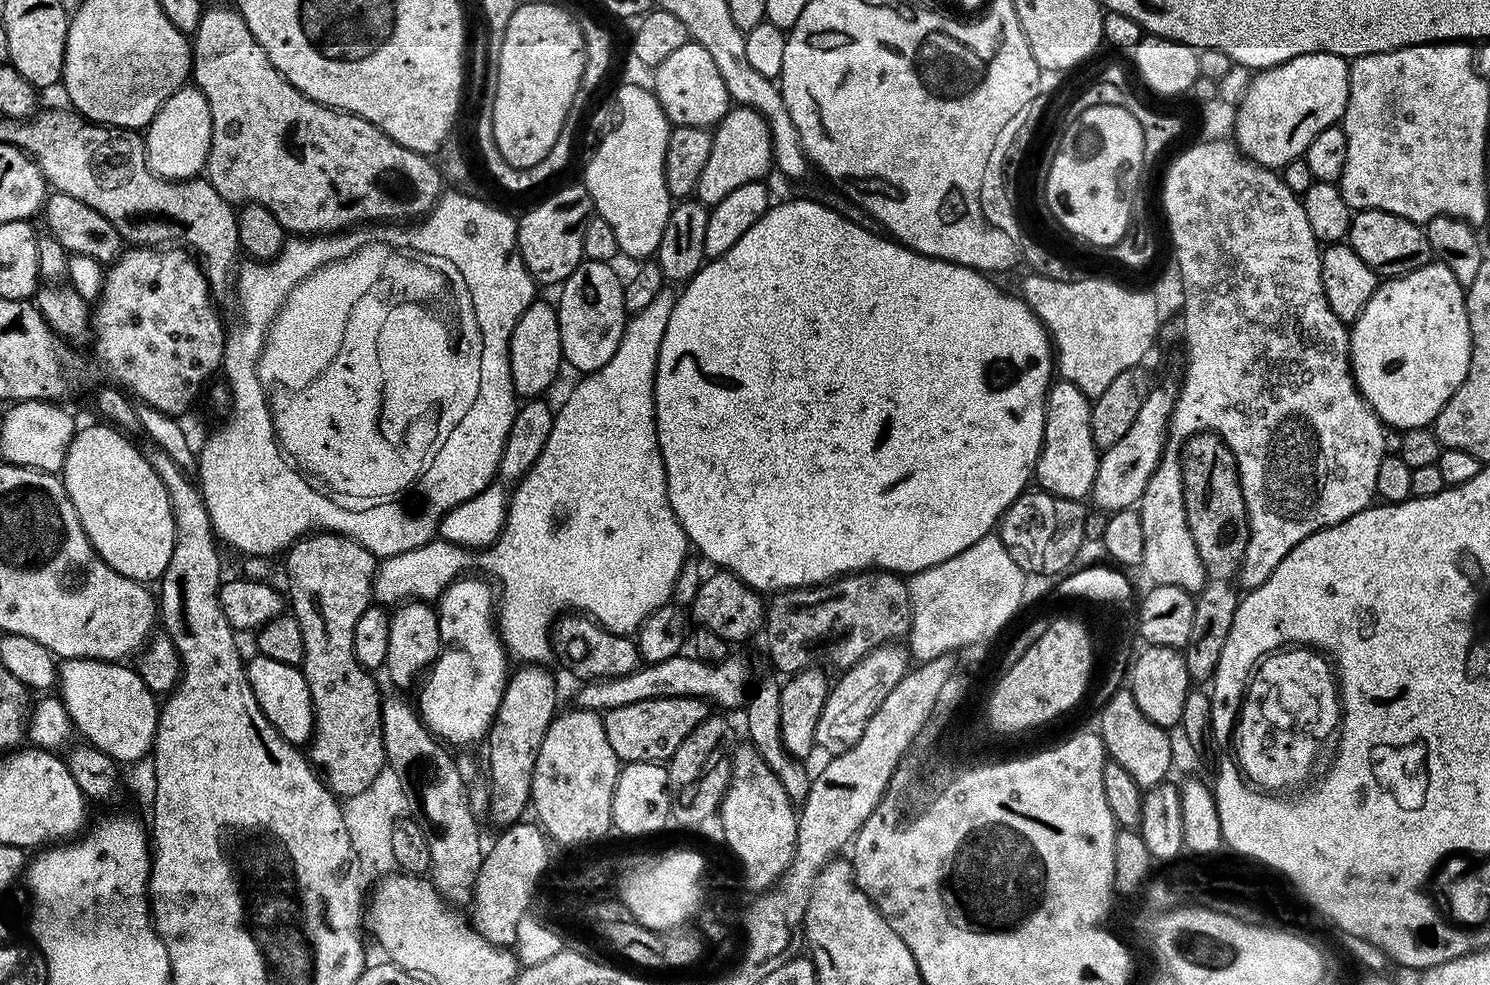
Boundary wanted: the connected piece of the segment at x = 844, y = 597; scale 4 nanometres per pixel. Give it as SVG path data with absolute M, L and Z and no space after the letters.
M857 570L841 575L838 583L840 588L833 590L831 604L820 600L805 608L788 608L781 616L773 618L772 632L776 635L776 645L772 648L772 660L778 671L791 673L792 664L803 662L808 640L816 644L819 640L832 639L832 660L840 670L847 670L872 651L877 643L876 636L883 632L909 631L908 586L897 573Z

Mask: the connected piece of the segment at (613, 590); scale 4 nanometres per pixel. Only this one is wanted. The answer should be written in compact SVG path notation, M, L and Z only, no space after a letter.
M664 286L657 291L654 299L645 308L639 309L636 316L627 321L624 325L624 337L620 340L618 350L614 350L614 358L606 362L594 374L596 384L580 384L568 396L568 401L555 413L550 430L550 438L544 444L544 448L530 467L521 475L518 483L511 489L508 501L508 511L504 514L504 529L495 544L483 549L479 553L481 573L489 572L491 579L498 586L498 631L507 655L516 662L544 662L550 651L550 640L544 636L516 636L516 600L532 616L537 616L540 620L548 620L559 617L569 610L579 610L587 614L592 620L596 621L601 627L615 632L620 636L628 636L635 633L640 628L644 620L656 609L667 605L673 595L676 579L680 573L686 553L686 537L684 527L678 522L674 510L668 501L668 483L664 481L664 463L660 457L660 447L656 441L656 405L654 403L654 393L656 391L656 359L660 353L660 343L662 334L666 328L669 314L672 307L676 305L677 293L671 287Z

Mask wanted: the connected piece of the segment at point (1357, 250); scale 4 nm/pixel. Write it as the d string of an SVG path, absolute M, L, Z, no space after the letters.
M1382 210L1357 211L1353 215L1346 240L1351 244L1354 254L1366 262L1366 266L1381 273L1388 272L1384 274L1413 272L1415 268L1420 268L1433 259L1428 233L1421 225Z

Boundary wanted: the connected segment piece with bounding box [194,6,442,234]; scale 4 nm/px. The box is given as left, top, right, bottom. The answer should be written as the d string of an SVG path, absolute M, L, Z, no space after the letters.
M210 6L204 8L200 27L204 30L212 29L209 30L208 37L201 42L200 49L195 49L194 52L194 84L195 87L203 90L204 97L210 106L212 119L212 145L208 151L206 179L212 183L214 190L218 190L218 194L222 194L222 198L226 198L234 206L243 205L245 202L265 204L276 215L280 225L292 234L336 234L342 230L339 228L348 228L351 224L362 223L363 220L388 220L391 216L396 220L404 220L407 216L420 218L427 214L441 195L440 184L442 185L441 173L428 161L431 159L427 155L394 142L394 138L390 138L381 128L374 126L366 118L356 116L353 112L341 112L328 108L327 105L319 104L309 96L304 96L276 69L274 62L270 62L264 47L244 25L244 17L239 11L229 8L210 8Z

